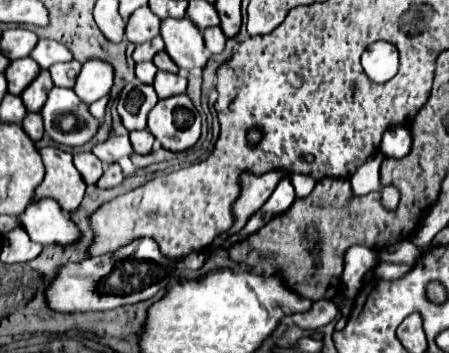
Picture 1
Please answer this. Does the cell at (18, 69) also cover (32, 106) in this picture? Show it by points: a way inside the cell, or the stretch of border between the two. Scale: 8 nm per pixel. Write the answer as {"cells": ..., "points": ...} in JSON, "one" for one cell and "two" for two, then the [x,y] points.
{"cells":"two","points":[[20,96],[21,92],[31,84],[42,69]]}

